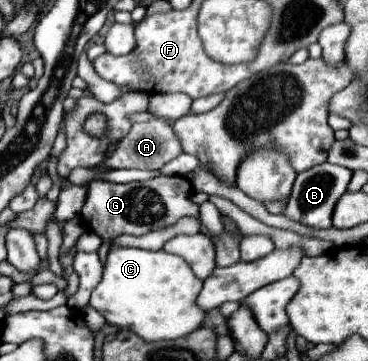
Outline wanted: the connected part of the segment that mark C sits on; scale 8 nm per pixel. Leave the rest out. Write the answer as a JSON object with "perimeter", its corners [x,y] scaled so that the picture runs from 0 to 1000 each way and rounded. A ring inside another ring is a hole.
{"perimeter":[[[296,684],[285,740],[280,740],[280,773],[247,812],[247,850],[264,856],[296,900],[361,917],[394,945],[486,939],[486,934],[514,928],[552,895],[557,861],[546,861],[530,839],[546,795],[552,795],[552,778],[524,762],[514,734],[486,706],[448,701],[443,690],[399,695],[399,690],[372,690],[372,684]]]}

